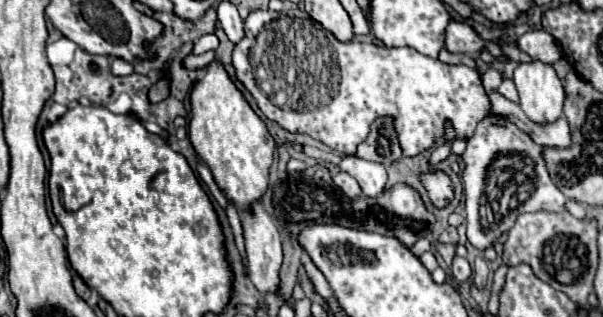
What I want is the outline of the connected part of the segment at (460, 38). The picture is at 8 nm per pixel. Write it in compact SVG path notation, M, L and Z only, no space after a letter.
M450 20L450 26L446 30L446 50L448 52L458 52L458 54L468 54L472 56L474 52L488 50L494 58L502 58L502 50L498 44L484 42L468 24L454 22Z

